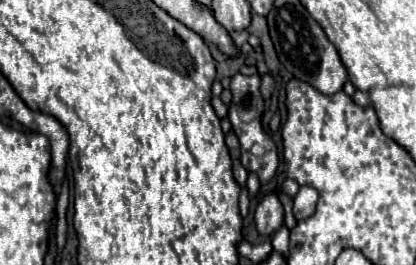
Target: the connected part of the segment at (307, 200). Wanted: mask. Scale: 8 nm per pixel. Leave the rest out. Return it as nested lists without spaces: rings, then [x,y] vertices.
[[[304,185],[304,187],[300,187],[300,191],[298,191],[298,195],[294,197],[294,217],[298,219],[298,221],[304,221],[304,219],[308,219],[314,211],[316,211],[316,203],[318,203],[318,193],[316,193],[316,189],[312,189],[312,187],[308,187],[308,185]]]

